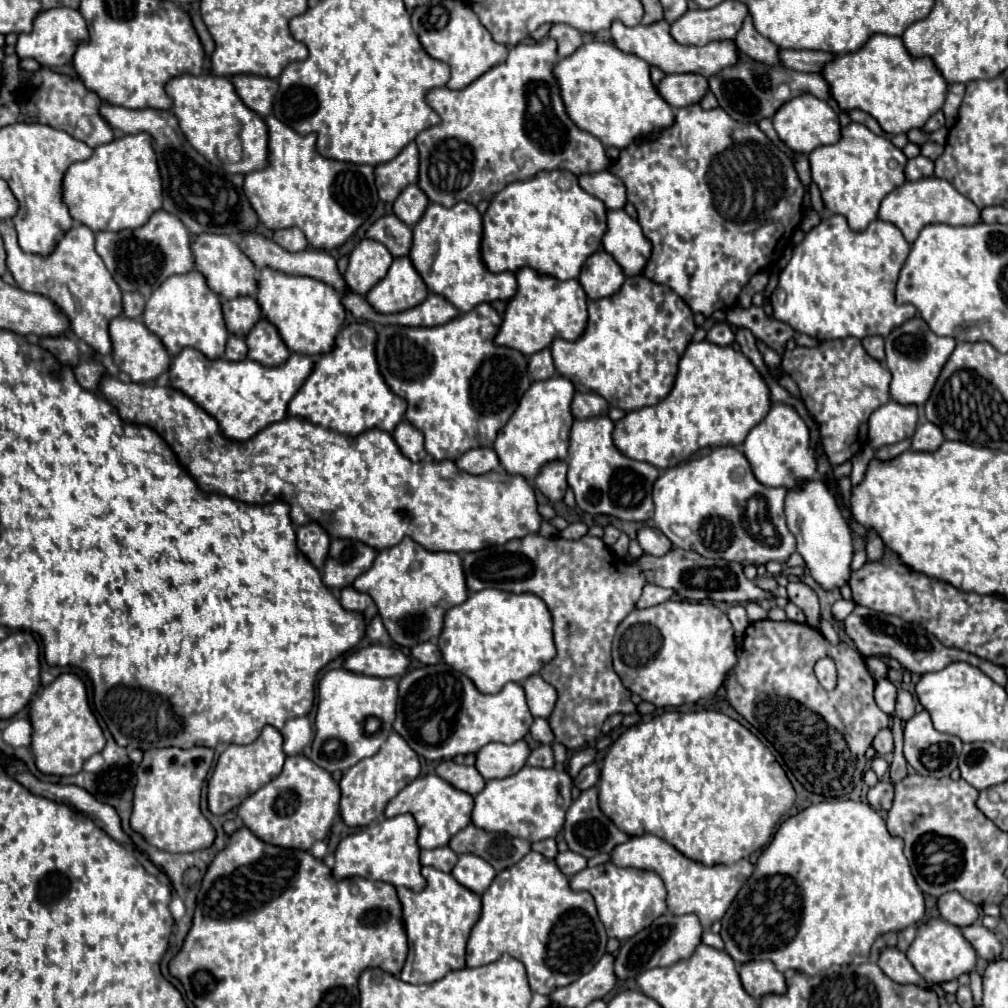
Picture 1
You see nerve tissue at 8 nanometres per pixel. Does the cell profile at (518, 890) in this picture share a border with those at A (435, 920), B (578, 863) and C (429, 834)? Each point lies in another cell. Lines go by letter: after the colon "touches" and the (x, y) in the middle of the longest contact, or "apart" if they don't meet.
A: touches (471, 930)
B: touches (559, 869)
C: apart

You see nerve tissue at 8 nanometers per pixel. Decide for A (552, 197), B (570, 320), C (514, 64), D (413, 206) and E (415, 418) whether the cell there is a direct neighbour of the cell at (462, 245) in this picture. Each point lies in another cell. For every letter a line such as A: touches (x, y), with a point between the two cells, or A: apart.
A: touches (481, 256)
B: touches (516, 286)
C: touches (453, 205)
D: touches (421, 216)
E: touches (475, 306)

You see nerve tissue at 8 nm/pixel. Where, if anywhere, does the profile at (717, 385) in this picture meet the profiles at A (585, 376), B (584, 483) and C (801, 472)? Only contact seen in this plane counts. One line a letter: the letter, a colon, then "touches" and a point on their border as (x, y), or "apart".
A: touches (671, 386)
B: touches (626, 455)
C: touches (755, 425)

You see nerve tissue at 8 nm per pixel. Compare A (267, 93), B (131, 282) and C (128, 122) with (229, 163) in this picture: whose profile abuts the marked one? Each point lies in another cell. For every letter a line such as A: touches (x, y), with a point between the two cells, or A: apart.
A: touches (243, 101)
B: apart
C: touches (198, 151)

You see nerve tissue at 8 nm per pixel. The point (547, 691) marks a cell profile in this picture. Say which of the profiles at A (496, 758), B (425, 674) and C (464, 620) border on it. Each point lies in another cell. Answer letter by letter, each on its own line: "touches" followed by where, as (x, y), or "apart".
A: apart
B: touches (526, 700)
C: touches (529, 676)

